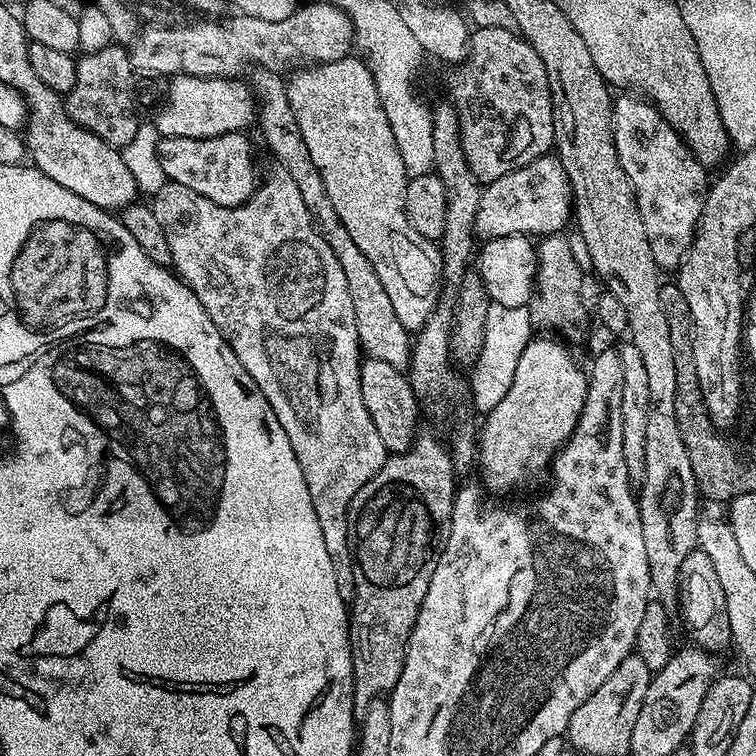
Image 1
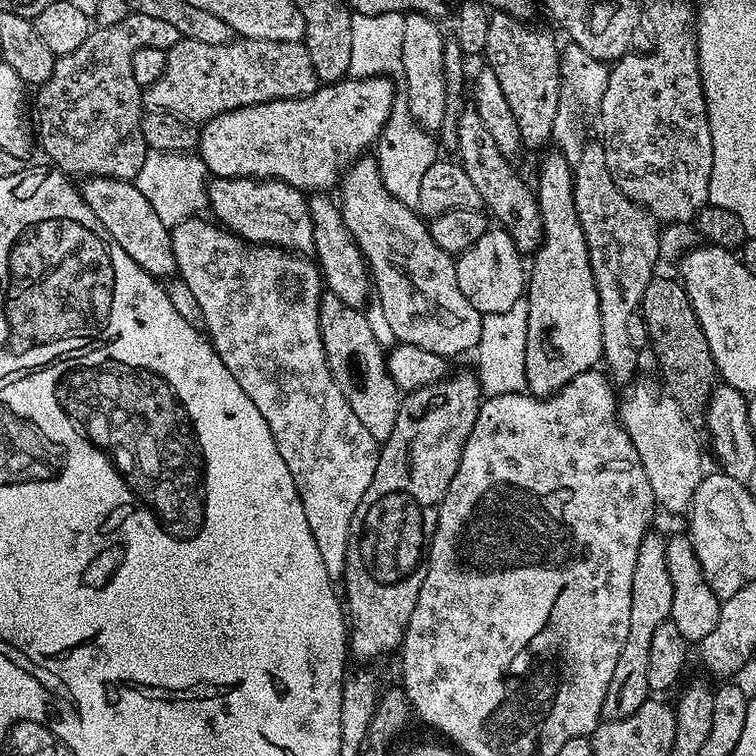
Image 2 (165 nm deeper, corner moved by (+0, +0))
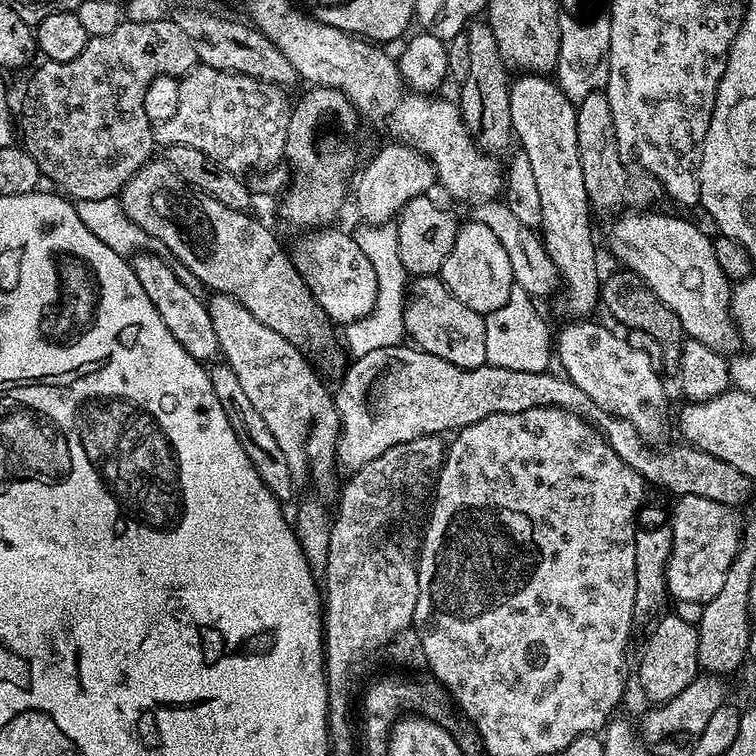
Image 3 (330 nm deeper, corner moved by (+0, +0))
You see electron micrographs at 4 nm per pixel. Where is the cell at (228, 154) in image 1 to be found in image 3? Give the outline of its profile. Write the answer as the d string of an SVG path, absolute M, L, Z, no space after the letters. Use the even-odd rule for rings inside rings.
M329 226L311 234L304 234L296 244L294 263L308 289L314 294L318 306L336 326L347 326L356 320L366 319L374 310L378 297L377 275L351 231L339 232L339 227Z

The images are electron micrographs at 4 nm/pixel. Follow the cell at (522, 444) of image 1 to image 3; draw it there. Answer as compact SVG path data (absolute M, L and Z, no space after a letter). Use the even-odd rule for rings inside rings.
M520 74L511 81L510 118L512 130L519 147L530 158L534 169L534 179L538 185L538 195L542 201L542 231L544 249L550 254L554 266L558 266L564 292L564 308L572 318L588 318L593 315L596 304L601 303L602 271L596 261L596 240L592 237L592 216L586 182L582 179L582 158L578 158L578 126L576 125L576 104L566 98L566 94L555 79L544 74Z

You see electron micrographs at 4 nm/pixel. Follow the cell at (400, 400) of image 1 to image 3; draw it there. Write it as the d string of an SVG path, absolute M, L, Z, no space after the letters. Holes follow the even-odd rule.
M164 158L153 159L140 168L134 178L126 182L118 199L128 219L134 221L149 237L157 236L164 243L163 251L180 268L190 269L194 278L198 278L205 289L212 288L208 290L222 296L232 296L242 302L242 306L246 306L246 310L250 310L250 314L254 314L258 322L270 326L270 330L274 330L276 334L282 334L282 338L286 338L294 347L313 357L320 356L330 375L336 376L335 378L343 377L346 356L341 345L336 345L337 329L322 310L322 306L318 306L314 294L308 289L308 283L296 269L293 257L284 253L279 238L262 221L255 220L248 212L230 210L230 206L222 206L222 202L210 198L205 192L191 188Z

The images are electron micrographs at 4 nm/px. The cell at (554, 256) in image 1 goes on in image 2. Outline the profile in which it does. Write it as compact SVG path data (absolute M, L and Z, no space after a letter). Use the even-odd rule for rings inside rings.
M468 106L468 109L466 108L459 113L461 116L458 116L456 134L458 149L460 148L458 162L466 170L470 182L474 182L474 187L476 187L480 195L481 205L493 217L496 215L500 219L497 220L499 227L510 234L514 246L519 248L521 253L535 253L540 245L544 243L544 226L542 224L542 214L540 213L540 203L536 201L533 185L531 183L528 185L512 169L515 168L513 161L507 160L502 154L502 150L498 150L494 137L490 134L490 130L486 130L486 125L482 122L480 115L476 113L475 107Z

